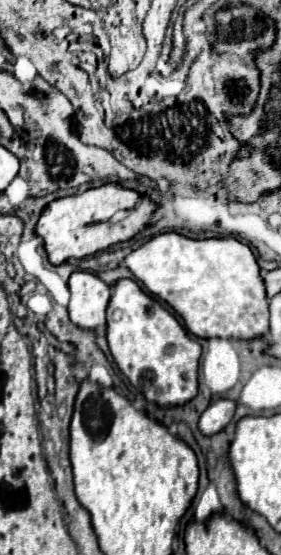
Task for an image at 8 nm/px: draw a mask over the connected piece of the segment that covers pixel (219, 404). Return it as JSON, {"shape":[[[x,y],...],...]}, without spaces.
{"shape":[[[218,399],[218,401],[214,401],[200,415],[200,421],[198,421],[200,433],[206,435],[206,437],[210,437],[210,435],[216,435],[218,431],[222,431],[228,425],[228,421],[232,419],[234,409],[236,409],[236,403],[230,401],[230,399]]]}

